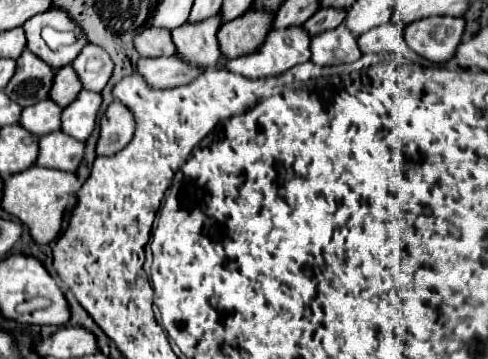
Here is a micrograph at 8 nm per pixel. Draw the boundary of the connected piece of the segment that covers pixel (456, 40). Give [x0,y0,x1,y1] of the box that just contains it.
[404,16,464,62]

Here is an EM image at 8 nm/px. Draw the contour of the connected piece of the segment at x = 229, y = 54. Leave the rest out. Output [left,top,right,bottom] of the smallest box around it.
[218,8,274,58]

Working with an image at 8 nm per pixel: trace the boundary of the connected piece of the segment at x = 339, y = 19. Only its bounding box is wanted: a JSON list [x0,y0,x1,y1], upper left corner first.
[304,8,346,36]

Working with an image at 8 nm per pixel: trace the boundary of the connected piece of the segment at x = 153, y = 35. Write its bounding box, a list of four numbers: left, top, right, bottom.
[134,28,174,56]

